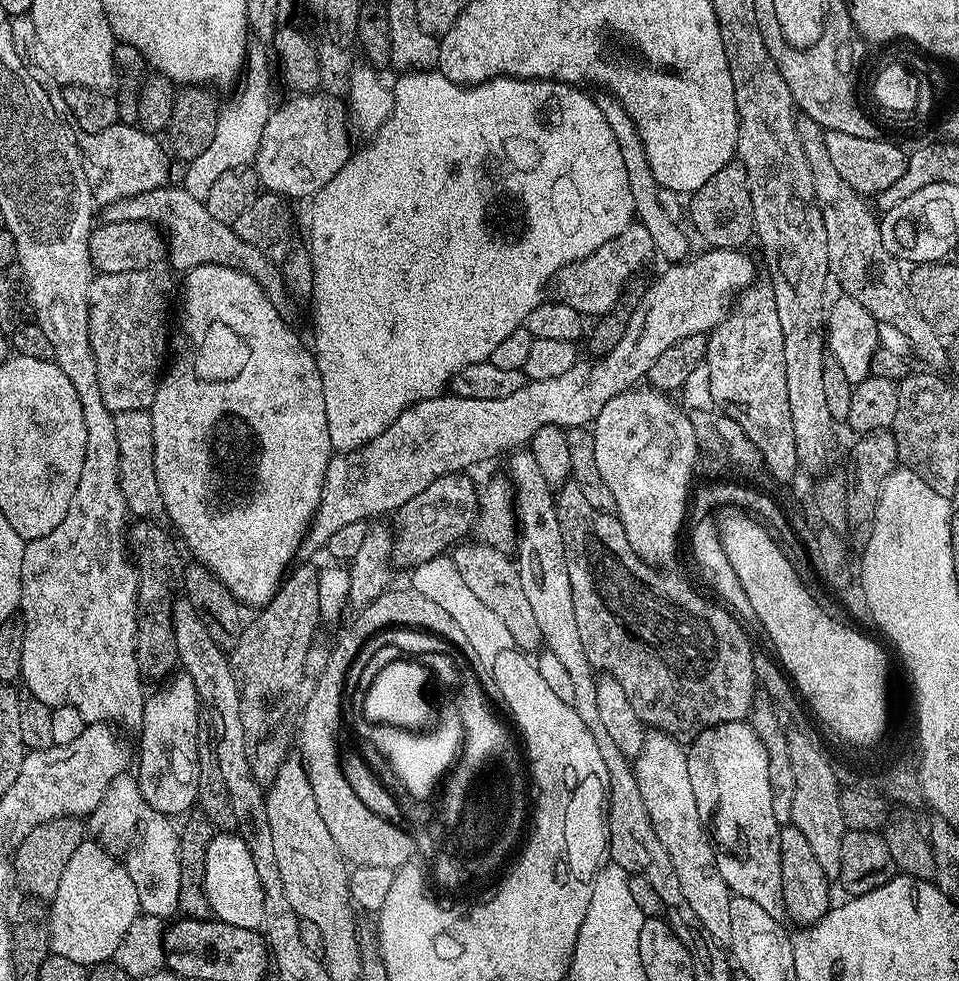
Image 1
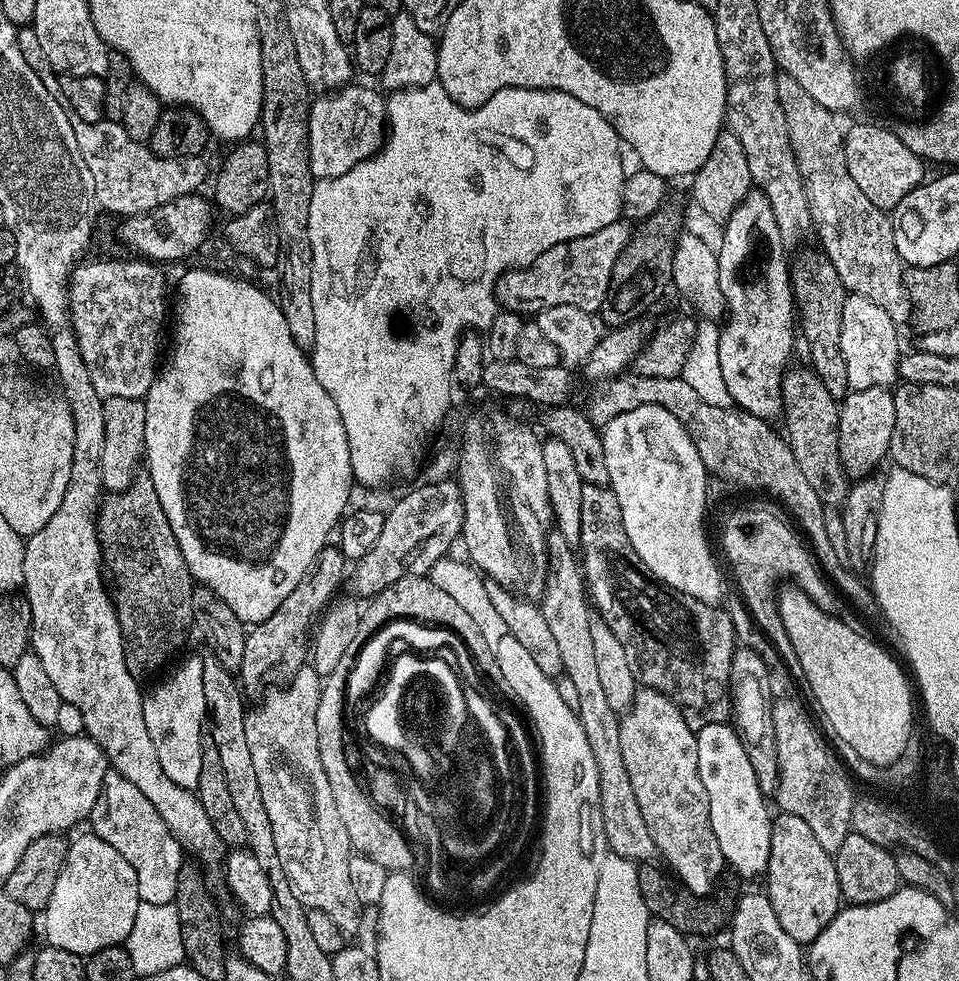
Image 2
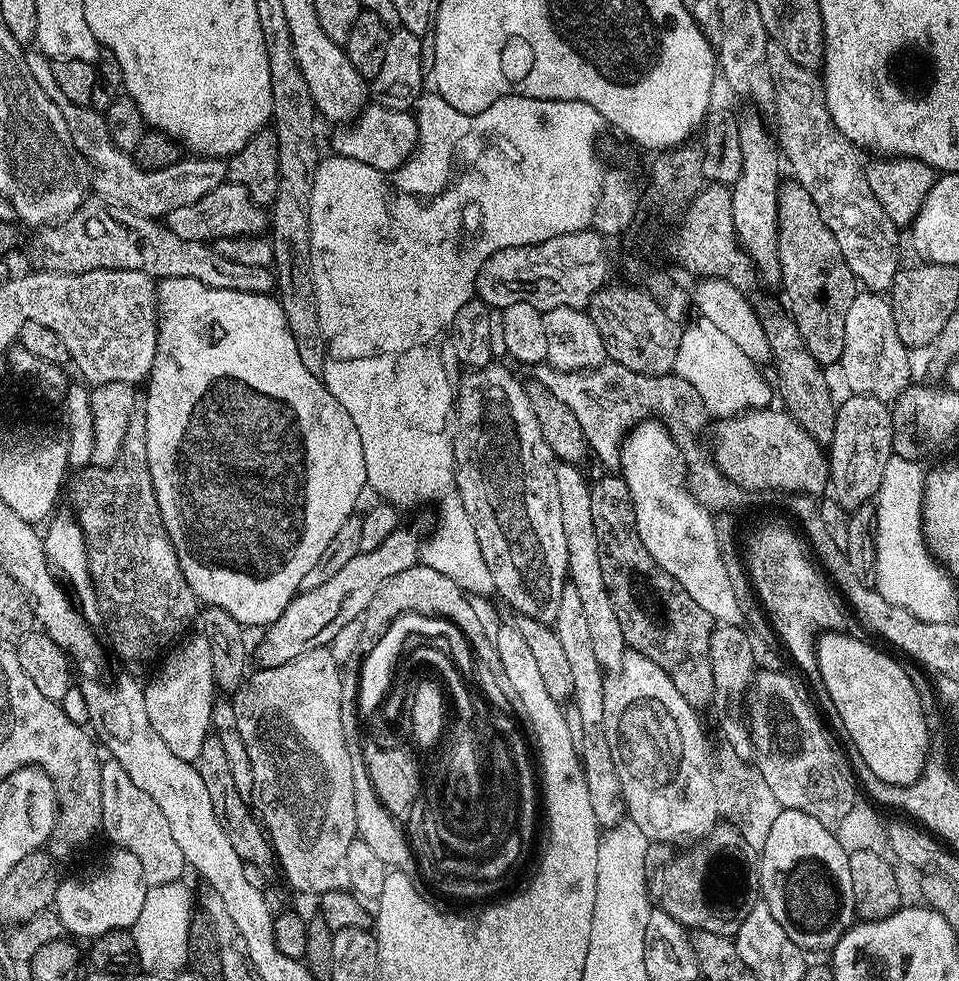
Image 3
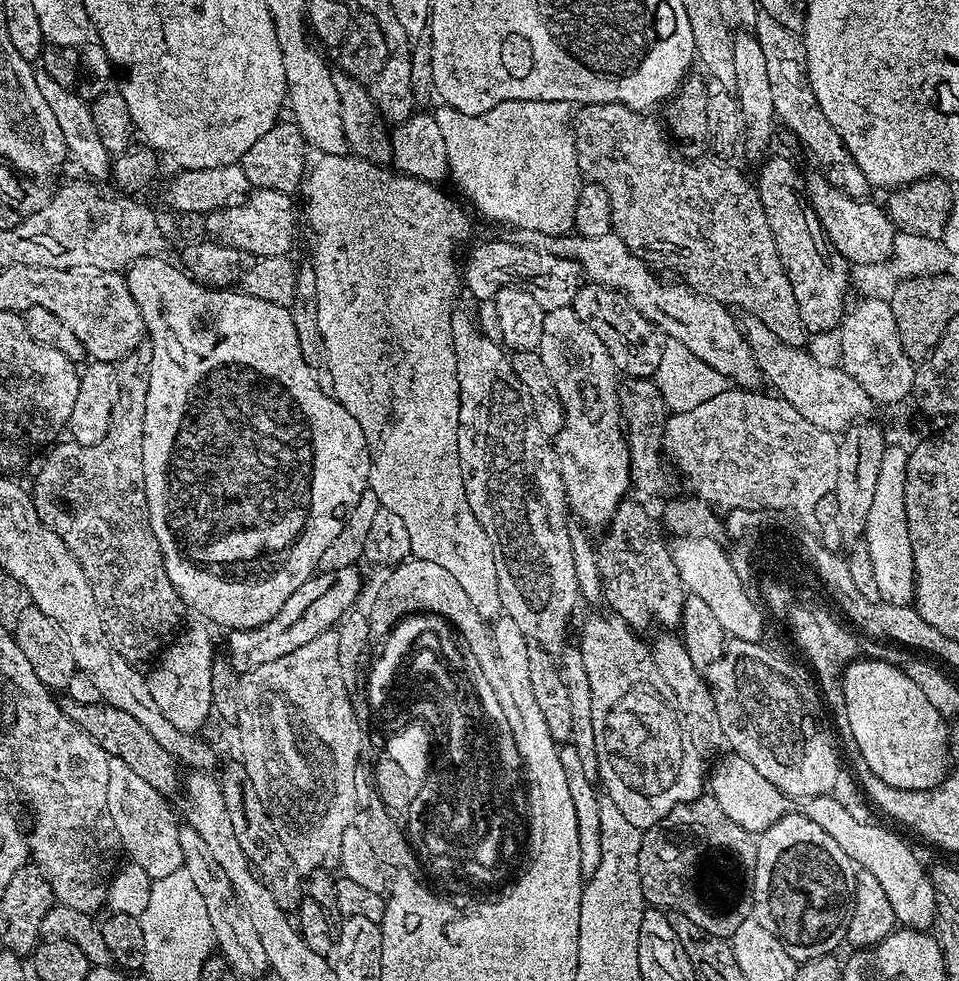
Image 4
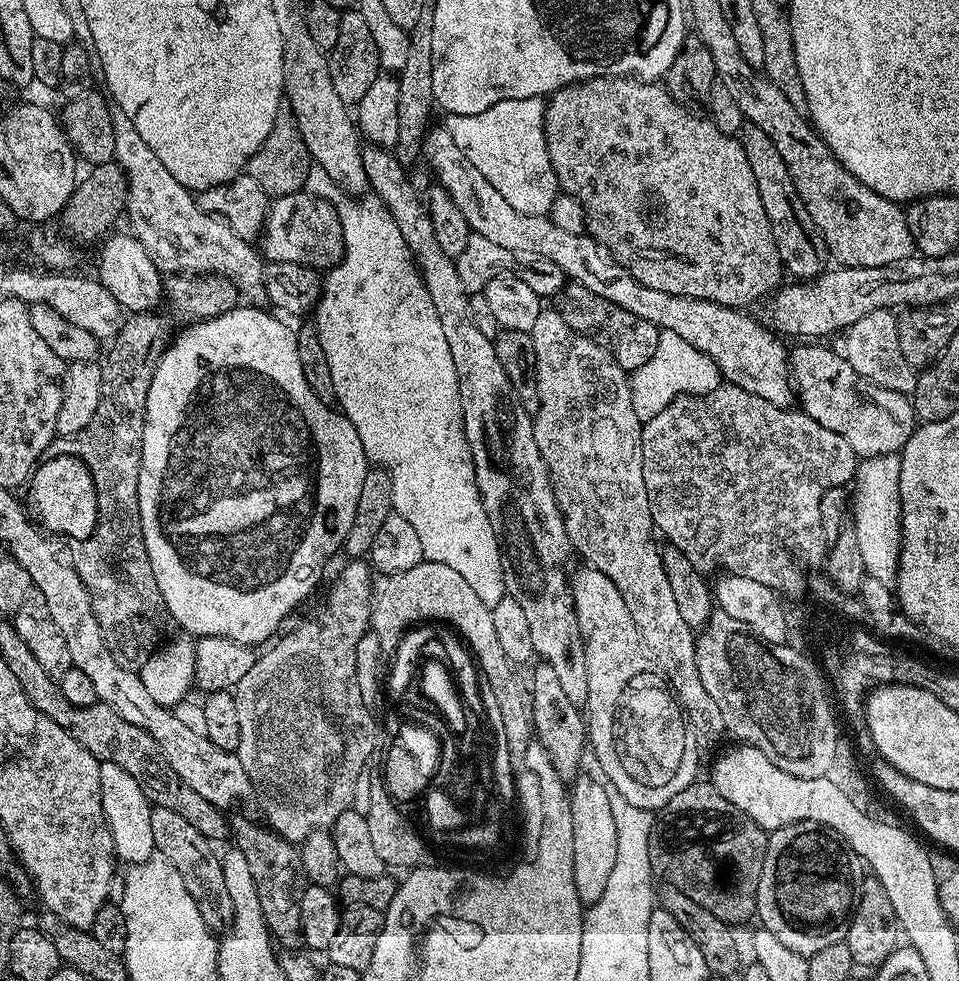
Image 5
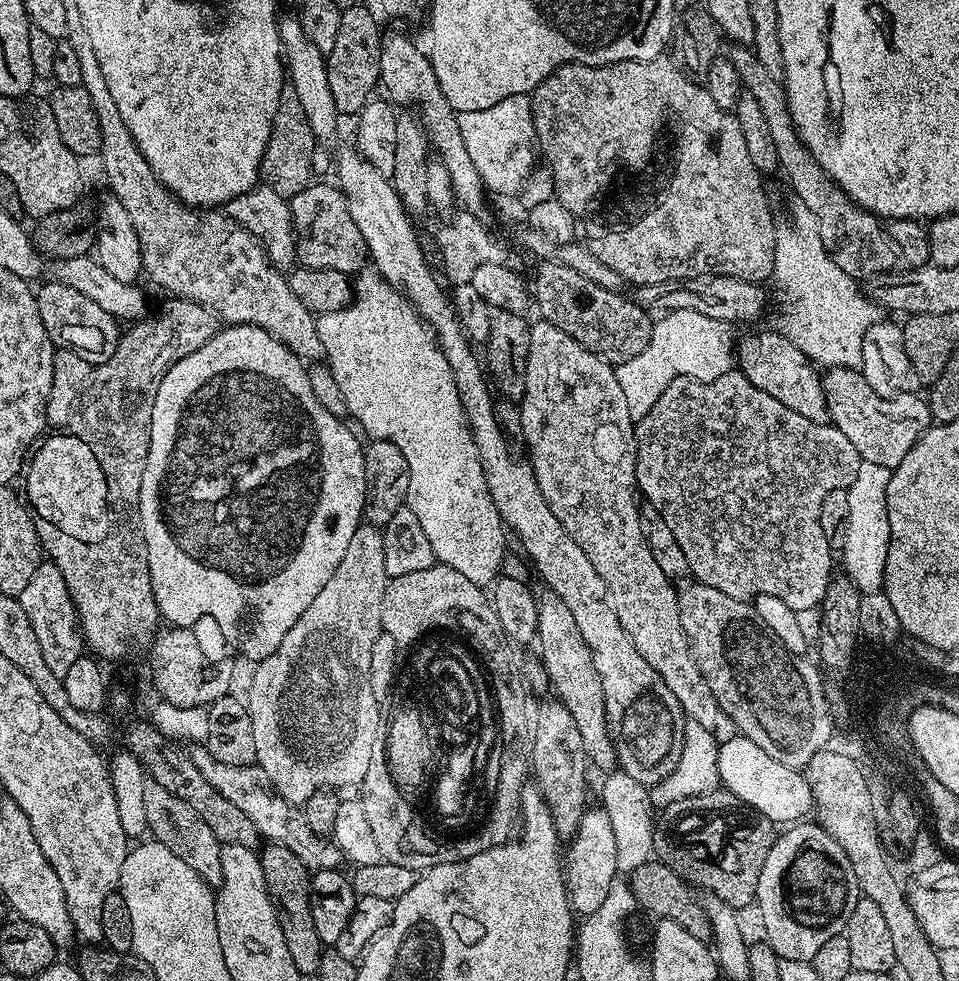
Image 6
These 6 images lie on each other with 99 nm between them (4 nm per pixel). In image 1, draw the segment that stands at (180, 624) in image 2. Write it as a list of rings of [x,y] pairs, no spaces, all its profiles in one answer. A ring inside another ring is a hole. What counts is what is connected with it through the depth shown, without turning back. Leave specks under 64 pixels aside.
[[[141,519],[133,523],[130,528],[130,544],[138,557],[140,573],[140,615],[136,617],[136,657],[141,677],[148,679],[149,676],[150,679],[156,680],[155,682],[163,681],[169,674],[175,673],[180,663],[178,642],[174,642],[172,625],[174,603],[172,579],[175,576],[177,579],[182,563],[180,564],[180,556],[176,553],[177,541],[175,539],[172,541],[168,537],[167,527],[166,529],[160,527],[164,526],[150,519]]]

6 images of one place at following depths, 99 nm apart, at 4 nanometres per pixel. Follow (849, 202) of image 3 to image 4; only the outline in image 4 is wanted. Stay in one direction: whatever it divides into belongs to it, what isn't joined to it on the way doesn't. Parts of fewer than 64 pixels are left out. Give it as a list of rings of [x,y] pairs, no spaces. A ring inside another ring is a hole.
[[[757,11],[754,31],[758,38],[758,46],[762,46],[762,55],[766,58],[766,71],[770,77],[770,91],[774,94],[774,110],[777,121],[792,131],[792,136],[812,155],[812,160],[820,168],[825,168],[827,179],[841,188],[848,196],[864,198],[869,195],[870,185],[867,178],[858,170],[851,154],[846,150],[838,130],[826,122],[826,114],[822,114],[822,106],[818,106],[818,98],[814,98],[814,90],[810,86],[808,67],[806,66],[806,50],[804,41],[797,33],[786,30],[782,22],[770,18],[770,14]]]

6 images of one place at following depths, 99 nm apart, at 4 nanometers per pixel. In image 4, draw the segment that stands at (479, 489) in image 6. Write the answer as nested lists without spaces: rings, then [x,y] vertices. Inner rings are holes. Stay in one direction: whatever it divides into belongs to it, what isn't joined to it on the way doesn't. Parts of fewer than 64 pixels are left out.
[[[345,154],[345,155],[342,155],[342,156],[325,156],[325,155],[321,155],[321,156],[320,156],[320,157],[319,157],[319,159],[320,159],[320,161],[318,161],[318,162],[317,162],[317,164],[316,164],[316,165],[314,165],[314,166],[313,166],[313,168],[312,168],[312,165],[311,165],[311,167],[309,167],[309,168],[308,168],[308,169],[307,169],[307,172],[306,172],[306,175],[305,175],[305,177],[304,177],[304,179],[303,179],[303,181],[302,181],[302,193],[303,193],[303,192],[304,192],[304,200],[305,200],[305,202],[306,202],[306,203],[308,203],[308,224],[309,224],[309,226],[310,226],[310,227],[312,227],[312,232],[313,232],[313,234],[314,234],[314,235],[316,235],[316,245],[314,245],[314,246],[313,246],[313,248],[312,248],[312,257],[310,257],[310,263],[311,263],[311,265],[312,265],[312,269],[313,269],[313,270],[314,270],[314,278],[315,278],[315,279],[316,279],[316,297],[317,297],[317,298],[318,298],[318,330],[322,330],[322,338],[323,338],[323,339],[324,339],[324,341],[325,341],[325,342],[326,342],[326,354],[327,354],[327,355],[328,355],[328,365],[329,365],[329,366],[330,366],[330,374],[331,374],[331,375],[332,375],[332,391],[331,391],[331,395],[333,395],[333,396],[335,396],[335,398],[336,398],[336,400],[337,400],[337,402],[339,402],[339,403],[340,403],[340,404],[341,404],[341,405],[342,405],[342,406],[346,406],[346,410],[350,410],[350,415],[352,415],[352,416],[353,416],[353,417],[354,417],[354,422],[358,422],[358,426],[362,426],[362,434],[366,434],[366,446],[367,446],[367,447],[368,447],[368,449],[369,449],[369,450],[370,450],[370,462],[371,462],[371,463],[372,463],[372,465],[371,465],[371,466],[370,466],[370,474],[369,474],[369,475],[368,475],[368,486],[369,486],[369,489],[370,489],[370,490],[371,490],[371,491],[372,491],[372,493],[374,493],[374,494],[375,494],[375,495],[376,495],[376,497],[377,497],[377,498],[378,498],[378,502],[379,502],[379,503],[380,503],[380,506],[381,506],[381,508],[385,508],[385,509],[386,509],[386,510],[390,510],[390,514],[398,514],[398,518],[402,518],[402,523],[404,523],[404,525],[406,525],[406,530],[407,530],[407,532],[409,532],[409,533],[410,533],[410,550],[411,550],[411,551],[412,551],[412,556],[413,556],[413,557],[415,557],[415,559],[418,559],[418,560],[420,560],[420,559],[426,559],[426,561],[427,561],[427,562],[434,562],[434,563],[435,563],[435,564],[436,564],[436,565],[439,565],[439,566],[442,566],[442,567],[444,567],[444,569],[447,569],[447,570],[450,570],[450,572],[451,572],[451,573],[452,573],[452,574],[454,574],[454,576],[455,576],[455,578],[458,578],[458,581],[459,581],[459,583],[461,583],[461,585],[462,585],[462,587],[463,587],[463,589],[464,589],[464,590],[466,590],[466,594],[470,594],[470,601],[471,601],[471,602],[474,602],[474,607],[475,607],[475,609],[476,609],[476,610],[478,610],[478,614],[482,614],[482,618],[483,618],[483,619],[484,619],[484,620],[487,620],[487,621],[489,621],[489,622],[492,622],[492,621],[495,621],[495,619],[496,619],[496,617],[497,617],[497,616],[499,616],[499,615],[501,615],[501,613],[503,613],[503,611],[504,611],[504,607],[503,607],[503,606],[502,606],[502,598],[501,598],[501,597],[500,597],[500,591],[499,591],[499,590],[498,590],[498,566],[497,566],[497,565],[496,565],[496,559],[495,559],[495,558],[494,558],[494,546],[493,546],[493,545],[492,545],[492,538],[491,538],[491,537],[490,537],[490,536],[488,536],[488,535],[487,535],[487,534],[486,534],[486,530],[485,530],[485,529],[484,529],[484,528],[483,528],[483,526],[481,526],[481,525],[480,525],[480,523],[479,523],[479,522],[478,522],[478,518],[474,518],[474,510],[470,510],[470,502],[469,502],[469,501],[468,501],[468,495],[467,495],[467,494],[466,494],[466,490],[465,490],[465,489],[464,489],[464,479],[463,479],[463,478],[462,478],[462,466],[461,466],[461,465],[460,465],[460,459],[459,459],[459,458],[458,458],[458,410],[459,410],[459,409],[460,409],[460,387],[459,387],[459,386],[458,386],[458,362],[454,362],[454,338],[453,338],[453,337],[452,337],[452,335],[451,335],[451,334],[450,334],[450,322],[451,322],[451,321],[452,321],[452,314],[453,314],[453,311],[454,311],[454,309],[455,309],[455,308],[456,308],[456,307],[457,307],[457,304],[456,304],[456,295],[458,295],[458,294],[459,294],[459,292],[462,292],[462,268],[461,268],[461,265],[460,265],[460,264],[459,264],[459,263],[458,263],[458,264],[457,264],[457,265],[456,265],[456,247],[458,247],[458,246],[459,246],[459,244],[464,244],[464,243],[466,243],[466,242],[467,242],[467,240],[468,240],[468,235],[470,235],[470,234],[471,234],[471,232],[472,232],[472,224],[471,224],[471,222],[470,222],[470,221],[468,221],[468,216],[467,216],[467,214],[466,214],[466,213],[464,213],[464,212],[463,212],[463,210],[462,210],[462,209],[460,209],[460,204],[459,204],[459,202],[458,202],[458,201],[456,201],[456,200],[451,200],[451,198],[450,198],[450,197],[448,197],[448,196],[447,196],[447,194],[446,194],[446,193],[444,193],[444,192],[443,192],[443,190],[442,190],[442,189],[443,189],[443,187],[440,187],[440,186],[437,186],[437,185],[435,185],[435,184],[429,184],[429,183],[428,183],[428,181],[427,181],[427,180],[416,180],[416,179],[414,179],[414,178],[413,178],[413,177],[412,177],[412,176],[406,176],[406,175],[403,175],[403,174],[397,174],[397,173],[396,173],[396,172],[395,172],[395,171],[392,171],[392,170],[389,170],[389,169],[388,169],[388,168],[387,168],[387,167],[384,167],[384,166],[379,166],[379,165],[377,165],[377,164],[371,164],[371,163],[369,163],[369,161],[368,161],[368,160],[361,160],[361,159],[360,159],[360,157],[358,157],[358,156],[353,156],[353,155],[351,155],[351,154]]]

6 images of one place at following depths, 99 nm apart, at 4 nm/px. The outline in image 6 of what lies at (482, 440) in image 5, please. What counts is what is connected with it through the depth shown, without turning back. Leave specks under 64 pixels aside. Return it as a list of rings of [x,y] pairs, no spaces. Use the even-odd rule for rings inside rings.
[[[547,590],[539,593],[536,606],[538,608],[538,630],[536,640],[540,644],[539,663],[543,664],[544,672],[548,675],[549,685],[554,689],[555,695],[570,710],[578,730],[582,733],[582,746],[588,754],[588,759],[593,765],[604,770],[612,770],[617,767],[616,743],[612,740],[612,732],[608,729],[606,718],[606,698],[602,694],[602,678],[598,678],[598,670],[594,670],[594,658],[590,654],[590,646],[586,646],[586,638],[582,638],[582,630],[578,630],[578,622],[574,622],[574,614],[570,614],[566,602],[558,598],[558,594]]]

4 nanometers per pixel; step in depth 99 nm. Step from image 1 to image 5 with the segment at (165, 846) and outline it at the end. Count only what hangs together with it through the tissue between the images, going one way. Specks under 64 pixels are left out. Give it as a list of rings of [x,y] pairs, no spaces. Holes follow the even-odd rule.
[[[105,760],[100,765],[100,781],[102,782],[102,810],[110,834],[114,838],[117,857],[123,863],[125,860],[125,865],[128,866],[140,864],[143,860],[151,860],[156,852],[154,829],[150,826],[150,814],[154,805],[138,782],[138,778],[134,778],[134,774],[130,774],[122,766]]]

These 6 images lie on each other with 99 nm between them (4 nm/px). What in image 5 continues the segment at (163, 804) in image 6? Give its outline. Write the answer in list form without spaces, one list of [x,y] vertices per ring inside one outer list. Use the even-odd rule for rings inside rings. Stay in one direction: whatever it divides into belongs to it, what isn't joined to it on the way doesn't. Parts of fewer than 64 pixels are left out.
[[[153,807],[150,814],[150,826],[154,829],[156,852],[168,860],[183,874],[186,888],[194,898],[202,918],[208,928],[224,930],[232,923],[234,902],[230,902],[230,893],[226,890],[226,877],[222,875],[222,860],[213,845],[182,814],[175,810]]]

